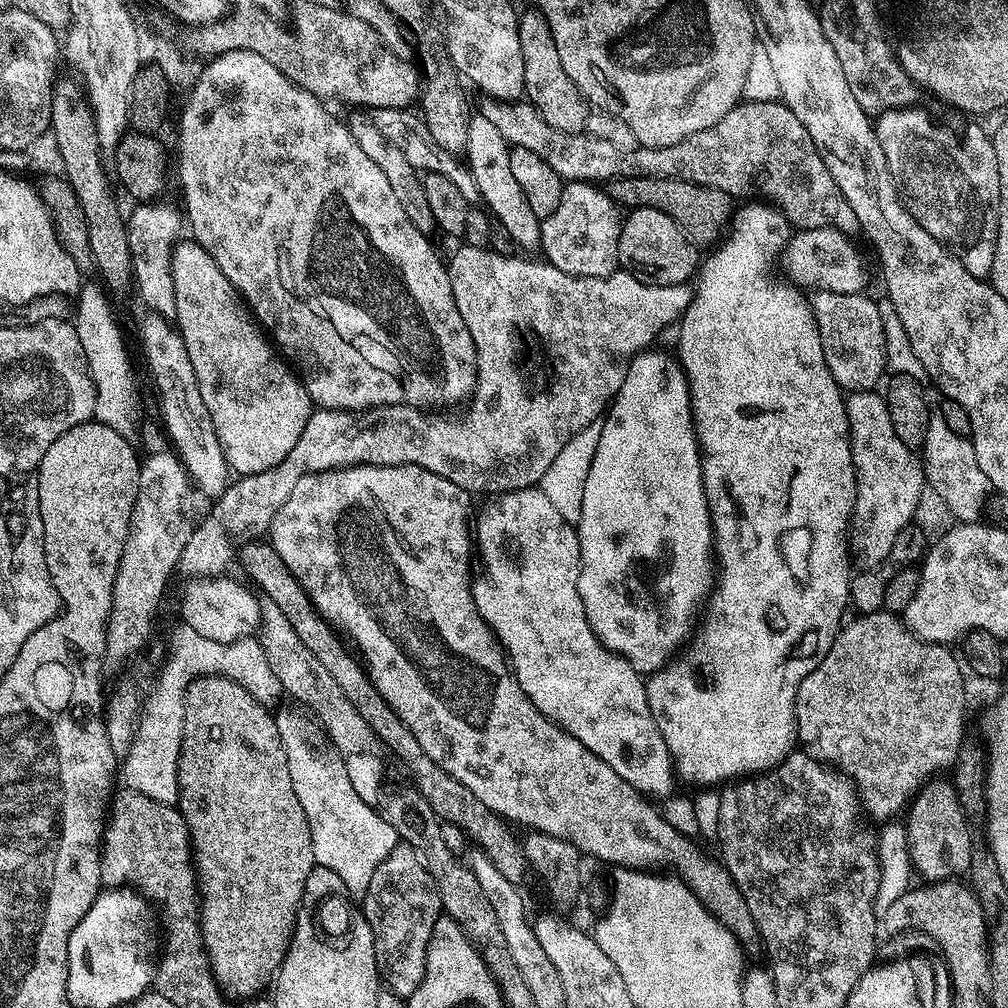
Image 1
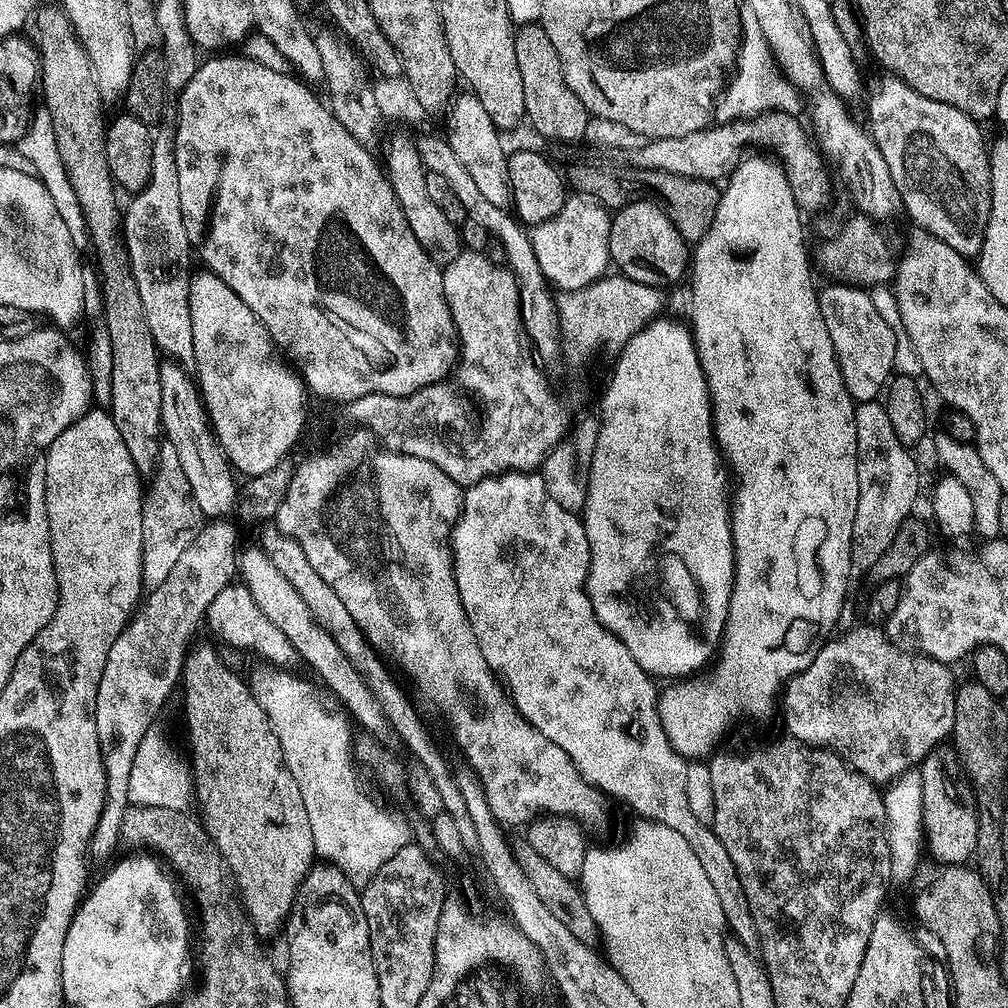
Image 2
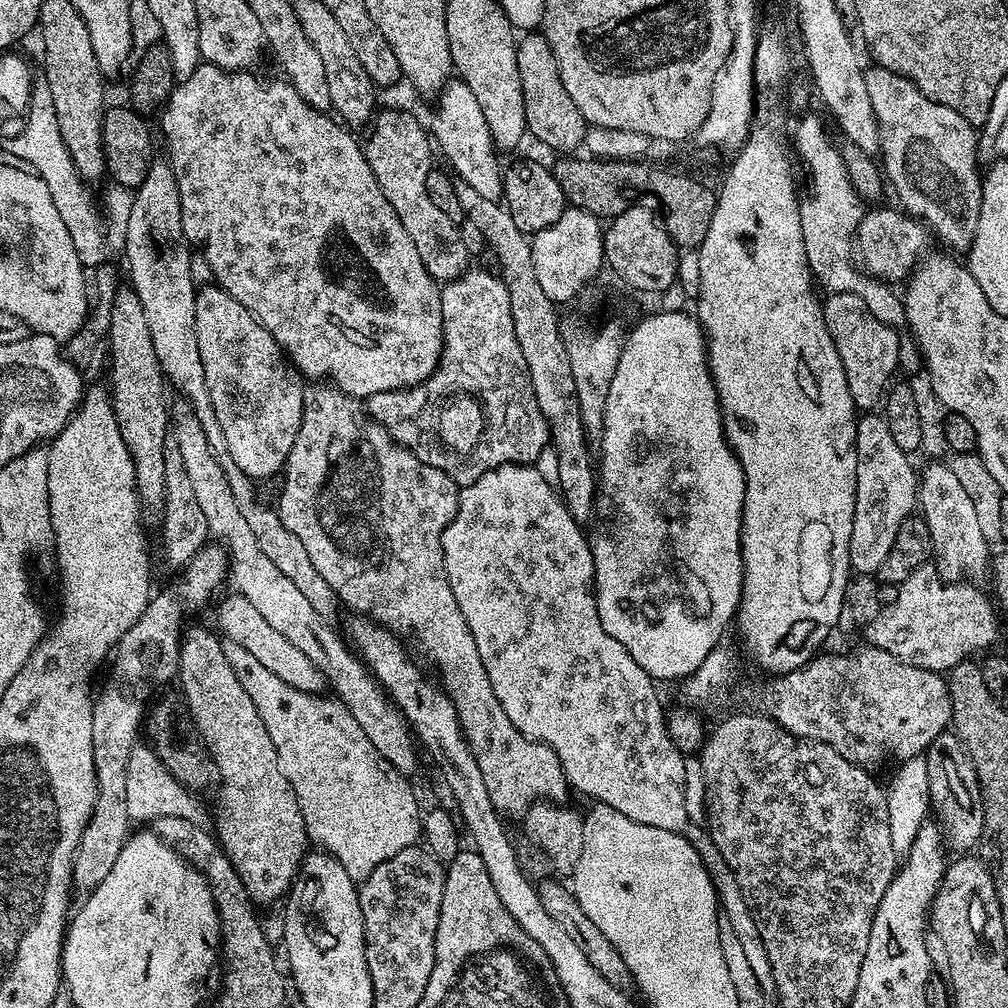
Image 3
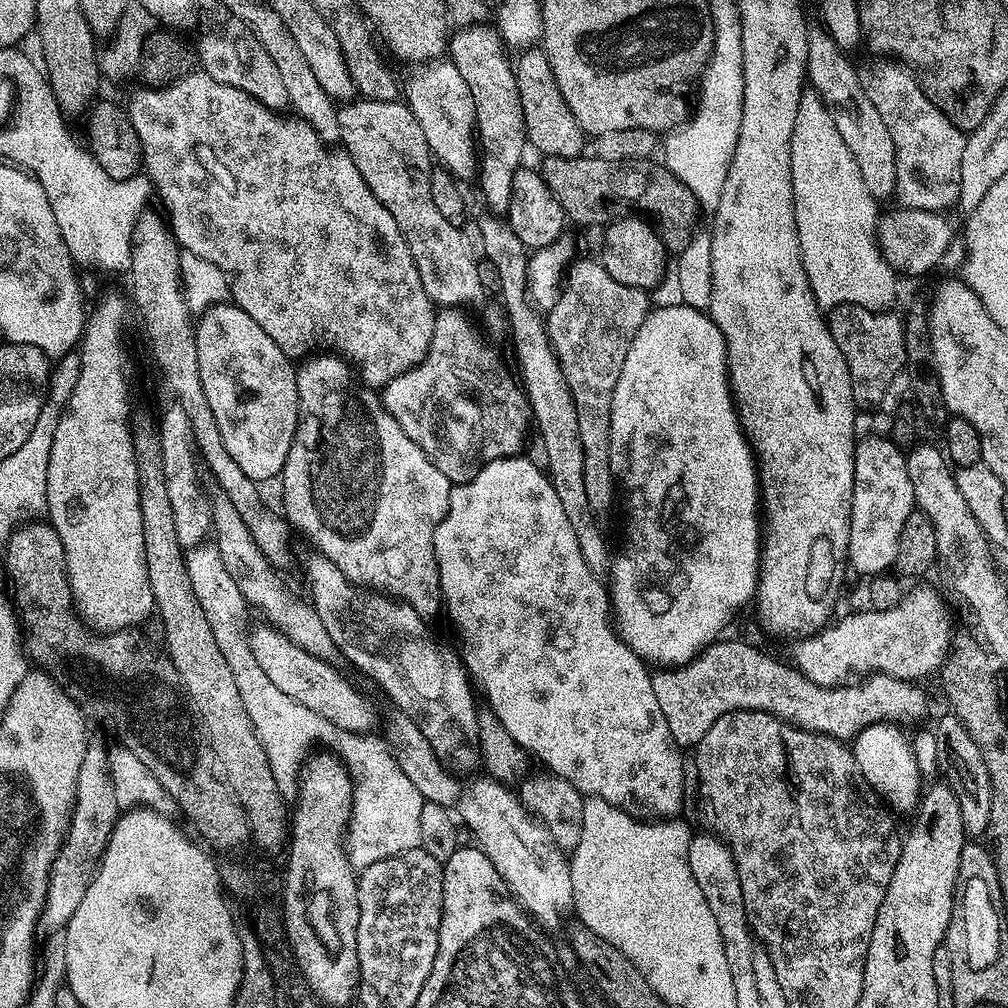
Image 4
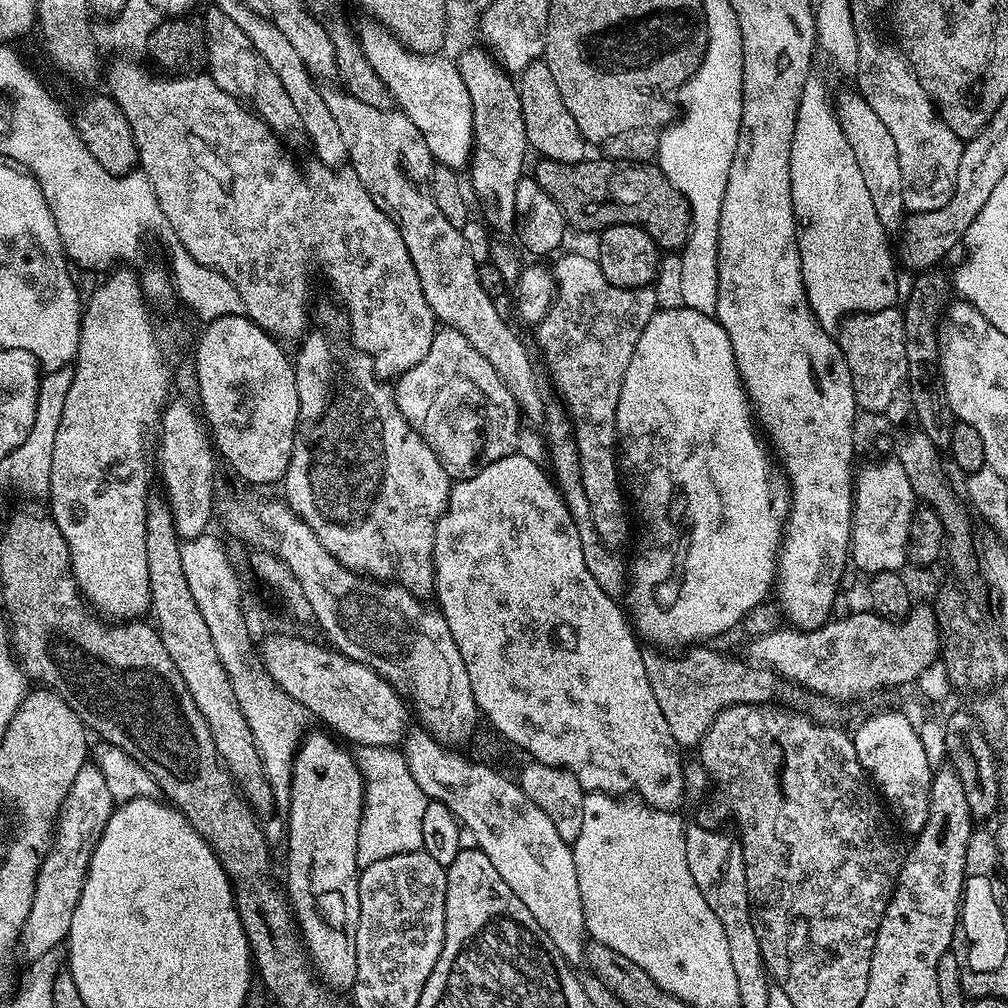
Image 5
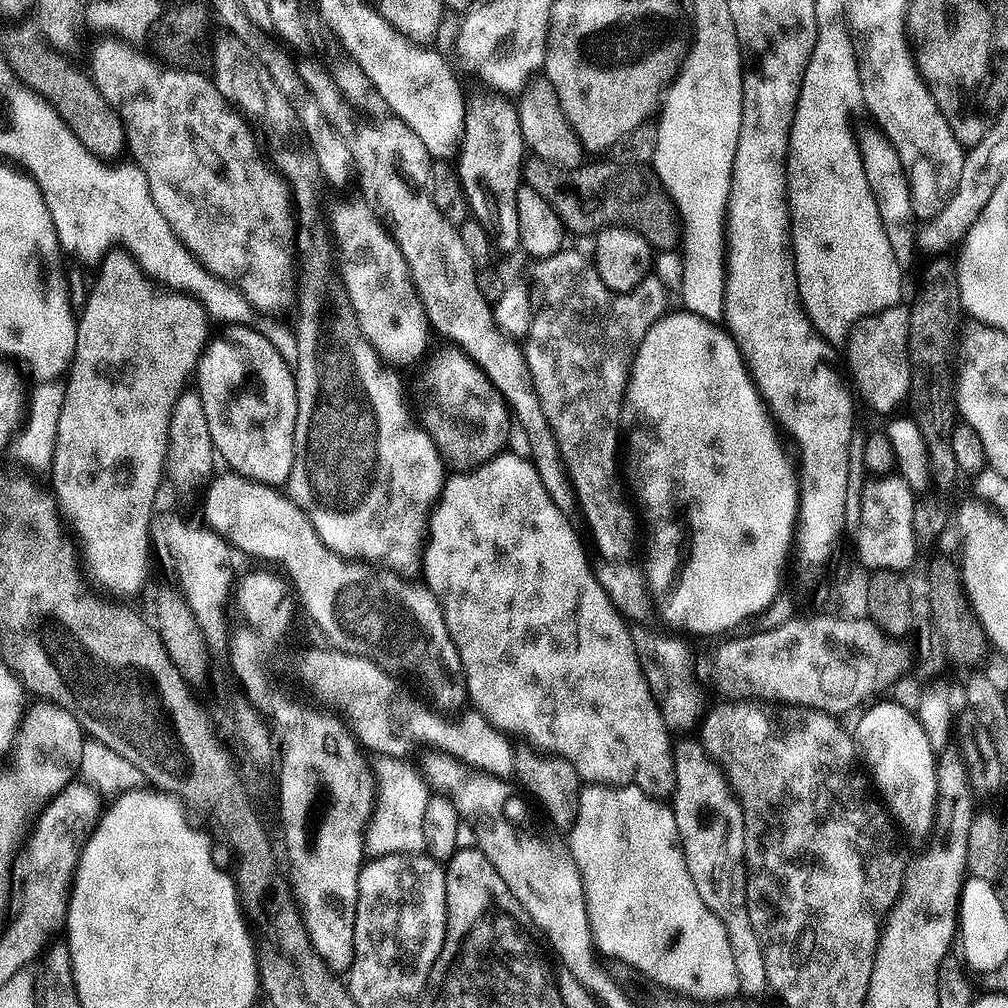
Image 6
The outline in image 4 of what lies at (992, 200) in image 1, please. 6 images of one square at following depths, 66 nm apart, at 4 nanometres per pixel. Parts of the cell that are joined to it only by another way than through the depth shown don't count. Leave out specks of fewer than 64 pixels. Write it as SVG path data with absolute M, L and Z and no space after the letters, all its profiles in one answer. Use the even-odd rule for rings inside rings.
M872 58L857 67L858 82L862 86L866 98L874 102L874 110L882 114L882 122L886 122L886 130L890 130L890 138L894 142L896 151L896 191L897 197L901 196L903 203L913 210L921 212L943 213L944 208L954 205L960 199L960 186L962 183L962 156L964 150L965 133L960 131L958 125L926 94L920 89L920 82L905 65L892 58Z

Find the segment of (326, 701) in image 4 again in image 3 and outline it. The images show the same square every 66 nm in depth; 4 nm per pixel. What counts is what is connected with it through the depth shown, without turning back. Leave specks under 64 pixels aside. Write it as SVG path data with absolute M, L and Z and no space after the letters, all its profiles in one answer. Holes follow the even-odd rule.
M239 594L231 595L221 602L220 609L216 612L216 620L220 623L221 628L219 631L227 639L242 646L242 650L254 654L254 658L258 662L262 662L262 666L266 666L266 670L270 670L278 678L282 678L282 682L303 692L323 693L321 691L325 691L326 681L322 670L318 670L318 666L314 666L314 662L310 662L310 658L306 658L306 654L302 654L302 650L294 650L294 646L290 646L290 642L286 642L286 638L282 638L282 634L278 634L278 630L274 630L274 626L269 626L266 618L262 618L262 614L258 614L258 609L246 597Z

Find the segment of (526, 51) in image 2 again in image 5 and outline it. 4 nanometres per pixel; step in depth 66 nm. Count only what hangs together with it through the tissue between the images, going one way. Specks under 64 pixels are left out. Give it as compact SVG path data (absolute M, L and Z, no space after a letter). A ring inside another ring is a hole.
M542 58L530 62L518 73L518 91L529 149L536 151L537 157L563 164L578 164L585 159L584 135L578 130L578 122L574 122L570 110L566 110L566 102L562 102L562 94L558 94L558 86L550 75L550 66L546 66Z

